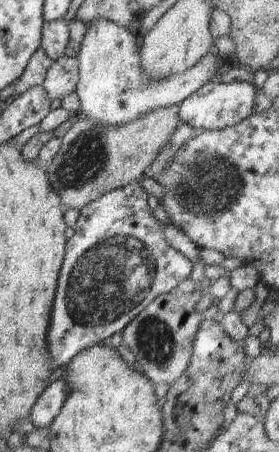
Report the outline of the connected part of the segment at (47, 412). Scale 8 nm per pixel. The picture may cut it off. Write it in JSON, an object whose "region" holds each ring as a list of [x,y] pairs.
{"region":[[[60,378],[49,384],[30,409],[29,420],[32,421],[36,429],[50,426],[52,419],[62,409],[62,403],[66,401],[66,395],[68,395],[68,383],[64,379]]]}

